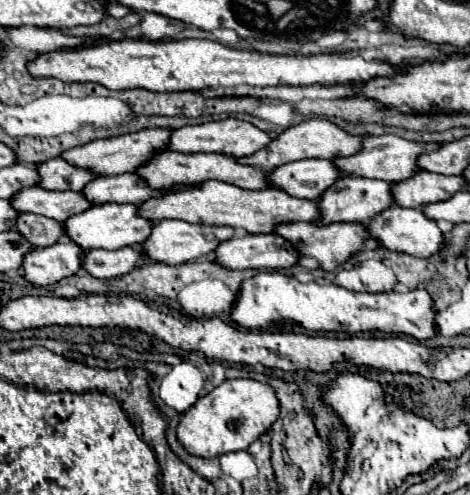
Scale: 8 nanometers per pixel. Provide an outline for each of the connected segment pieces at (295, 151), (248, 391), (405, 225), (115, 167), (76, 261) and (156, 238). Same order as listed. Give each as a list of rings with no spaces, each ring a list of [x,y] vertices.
[[[307,119],[303,123],[287,127],[279,135],[275,135],[271,139],[271,143],[267,147],[259,149],[255,155],[237,157],[237,159],[239,159],[239,163],[247,163],[251,167],[261,167],[261,169],[269,171],[277,165],[297,161],[297,159],[307,159],[307,157],[331,159],[335,155],[353,155],[359,151],[359,147],[361,147],[361,135],[347,135],[337,125],[333,125],[331,121],[325,121],[325,119]]]
[[[229,379],[211,393],[203,395],[183,413],[183,419],[177,427],[177,439],[189,453],[197,457],[221,457],[231,451],[247,449],[255,439],[269,431],[275,419],[279,419],[279,399],[269,383],[253,379]]]
[[[389,207],[387,211],[383,211],[383,215],[375,215],[375,219],[369,219],[367,227],[367,235],[371,239],[375,239],[381,247],[385,247],[387,251],[397,251],[397,253],[409,253],[421,259],[431,257],[433,253],[437,253],[443,245],[443,233],[441,229],[435,225],[435,221],[427,219],[421,209],[405,209],[405,207]]]
[[[143,129],[129,135],[119,135],[111,139],[95,139],[87,145],[79,145],[63,151],[61,159],[71,159],[71,163],[79,163],[79,167],[91,167],[91,171],[99,171],[99,175],[115,175],[135,171],[141,163],[151,159],[157,151],[167,147],[171,129]]]
[[[69,239],[51,247],[29,251],[23,255],[23,277],[31,285],[49,287],[81,269],[81,253],[83,249]]]
[[[163,219],[155,223],[155,231],[151,231],[151,239],[147,243],[141,243],[143,251],[147,251],[149,261],[167,263],[167,265],[181,265],[193,257],[201,257],[211,253],[221,241],[229,239],[233,235],[233,227],[217,227],[217,225],[193,225],[179,219]]]

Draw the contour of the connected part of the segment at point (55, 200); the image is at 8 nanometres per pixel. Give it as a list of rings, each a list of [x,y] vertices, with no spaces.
[[[25,187],[19,195],[9,199],[11,207],[19,213],[37,213],[63,223],[69,215],[81,213],[91,207],[91,203],[75,191],[47,191],[41,187]]]

